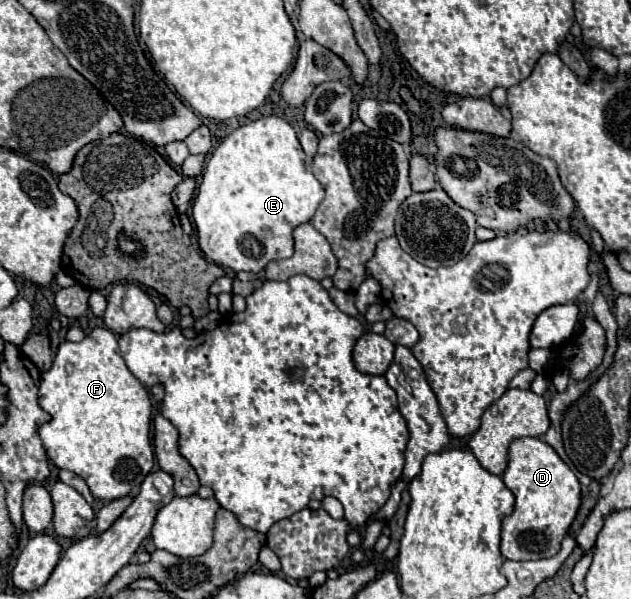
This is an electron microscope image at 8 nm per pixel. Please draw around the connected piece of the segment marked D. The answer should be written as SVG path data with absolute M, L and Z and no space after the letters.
M522 437L512 441L508 451L508 467L502 479L516 497L512 515L502 523L502 555L514 561L554 557L582 503L580 481L558 457L558 453L538 437Z

